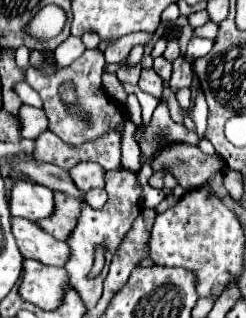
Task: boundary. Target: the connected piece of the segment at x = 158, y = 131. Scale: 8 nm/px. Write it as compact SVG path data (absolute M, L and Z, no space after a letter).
M156 107L152 119L148 125L140 123L136 127L134 139L140 145L140 165L144 163L152 163L152 159L156 157L156 153L160 153L168 143L190 143L190 145L198 145L198 135L188 131L182 123L174 123L168 107Z

